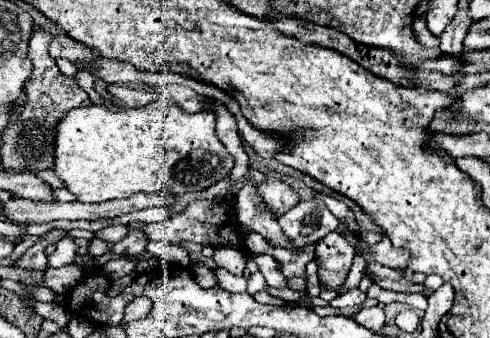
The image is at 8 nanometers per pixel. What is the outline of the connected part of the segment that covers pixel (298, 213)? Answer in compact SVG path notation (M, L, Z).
M319 199L299 201L285 215L279 217L283 235L287 235L293 249L317 243L327 233L337 231L339 219Z

